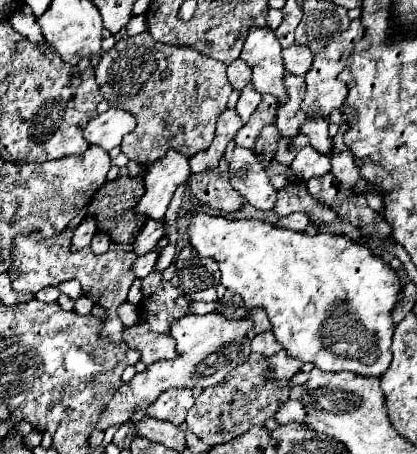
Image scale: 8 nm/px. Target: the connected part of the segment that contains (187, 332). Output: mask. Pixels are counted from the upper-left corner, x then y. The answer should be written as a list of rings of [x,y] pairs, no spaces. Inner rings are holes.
[[[218,313],[208,315],[186,315],[184,319],[176,319],[170,325],[170,335],[178,341],[178,355],[176,359],[162,359],[152,365],[148,365],[142,373],[136,373],[136,377],[130,383],[124,383],[114,399],[108,403],[106,411],[102,413],[102,419],[98,423],[100,431],[106,431],[112,425],[124,425],[130,421],[130,417],[136,411],[144,411],[150,407],[160,393],[172,389],[206,389],[210,385],[216,385],[226,373],[236,369],[240,363],[244,363],[250,355],[250,345],[244,345],[246,333],[252,329],[252,321],[228,321]]]

